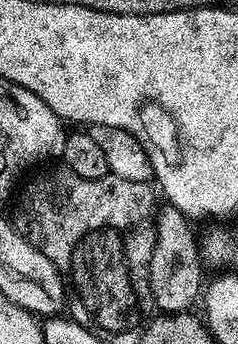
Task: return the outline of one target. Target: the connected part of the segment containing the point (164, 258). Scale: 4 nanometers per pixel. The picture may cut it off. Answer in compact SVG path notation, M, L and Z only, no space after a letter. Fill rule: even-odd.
M168 204L162 205L162 207L163 207L162 210L160 207L160 209L158 209L155 214L155 227L157 229L157 239L155 240L155 246L153 248L153 251L151 252L151 264L149 265L149 292L151 295L152 305L154 307L157 305L158 307L156 309L158 311L166 312L166 313L180 313L180 312L188 311L190 307L192 307L189 305L191 305L192 302L196 300L196 298L198 301L199 295L202 293L203 282L201 286L201 270L203 271L203 259L201 256L201 251L199 249L198 239L196 237L193 239L194 223L190 221L190 219L186 218L183 212L179 212L177 209L175 209L175 207Z

